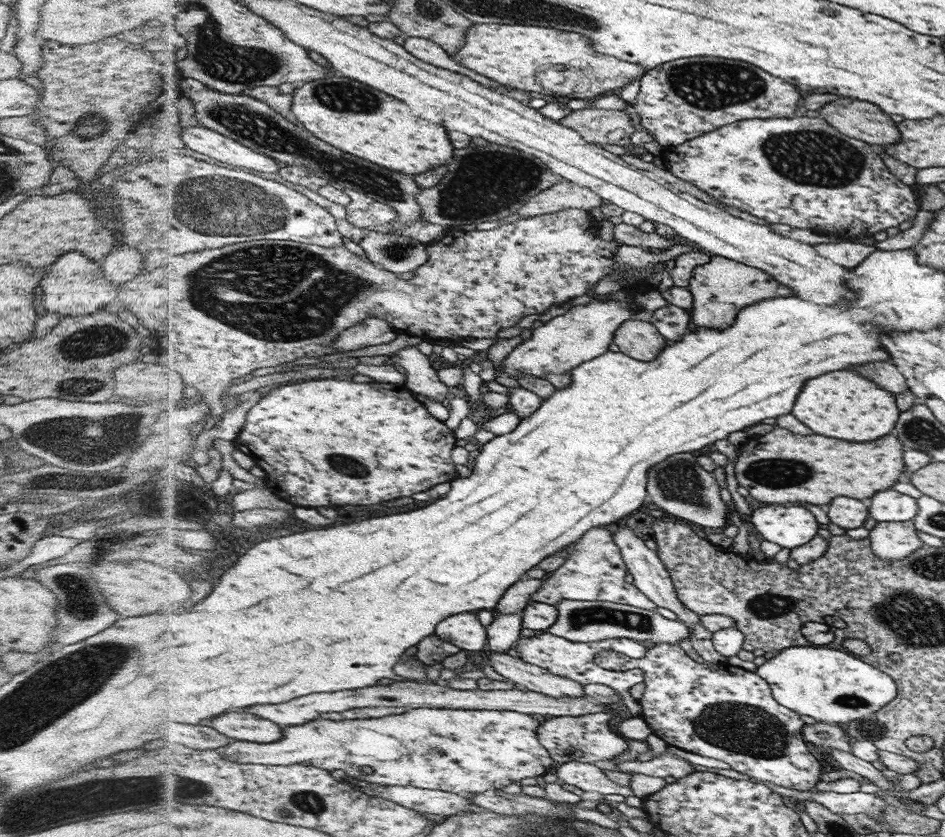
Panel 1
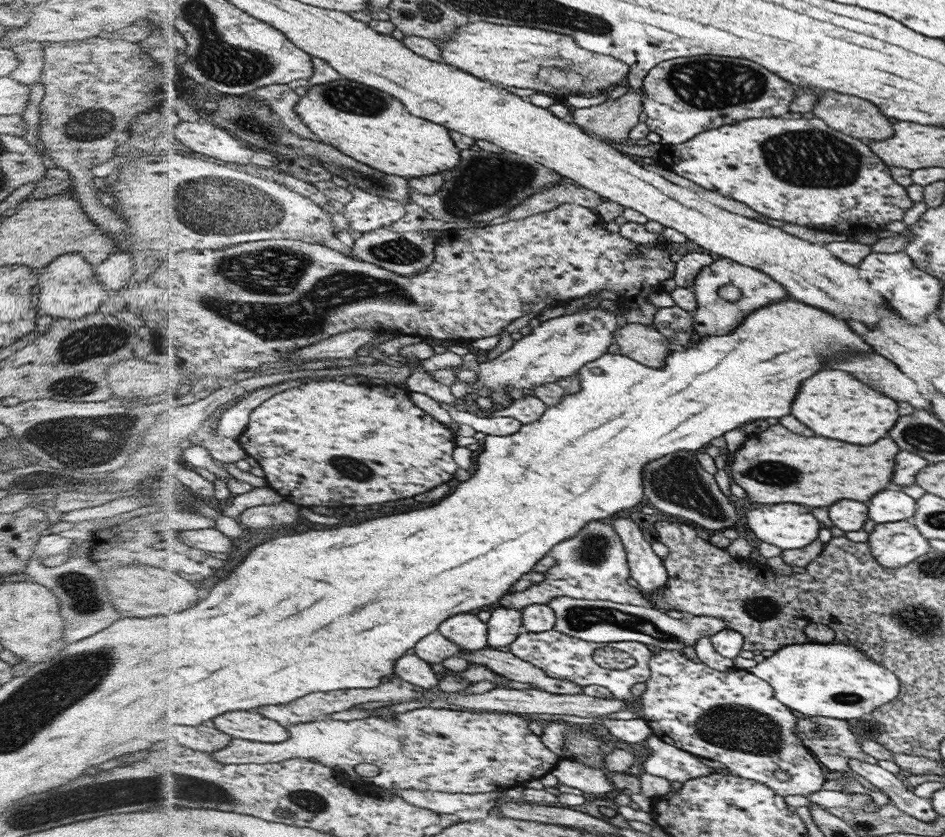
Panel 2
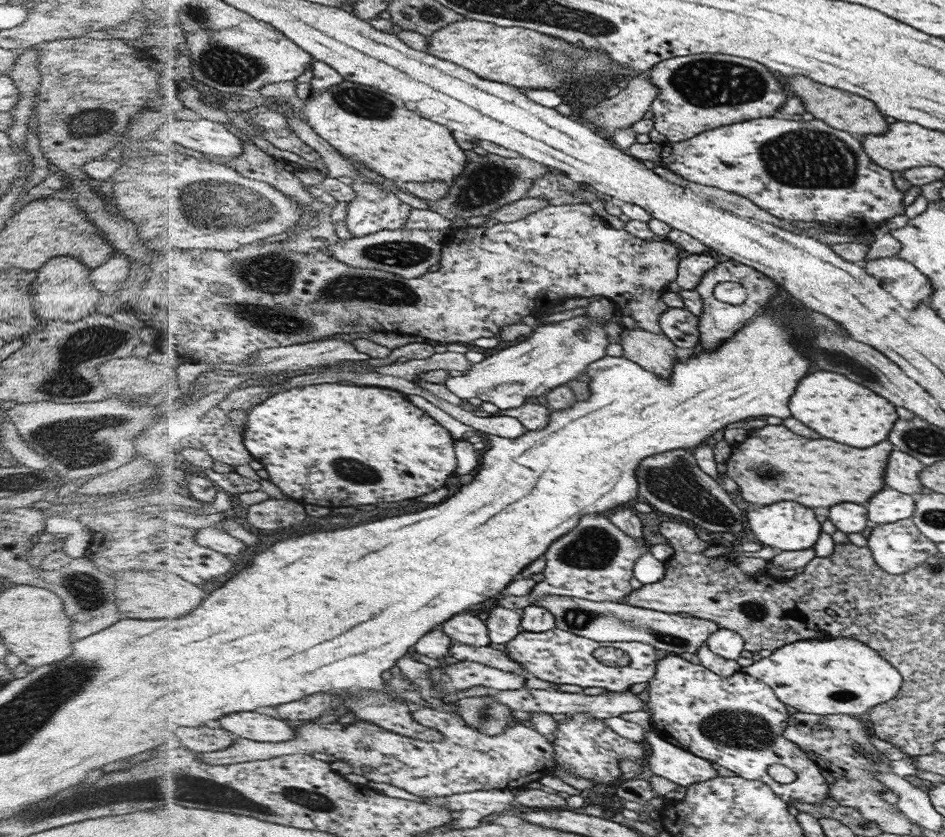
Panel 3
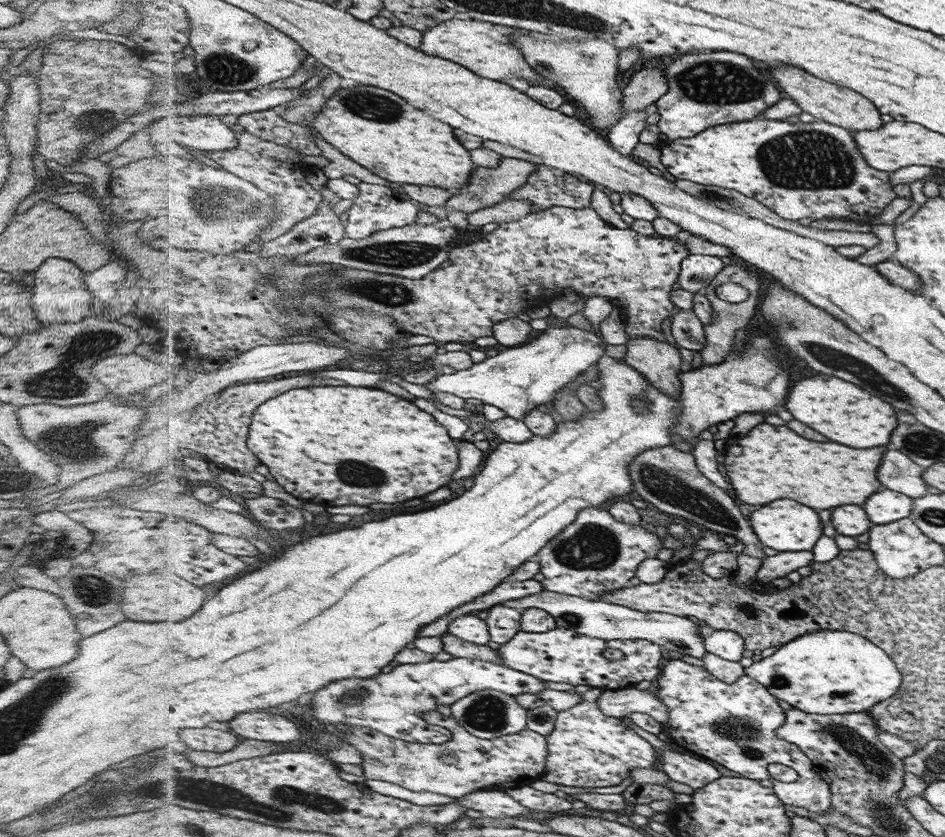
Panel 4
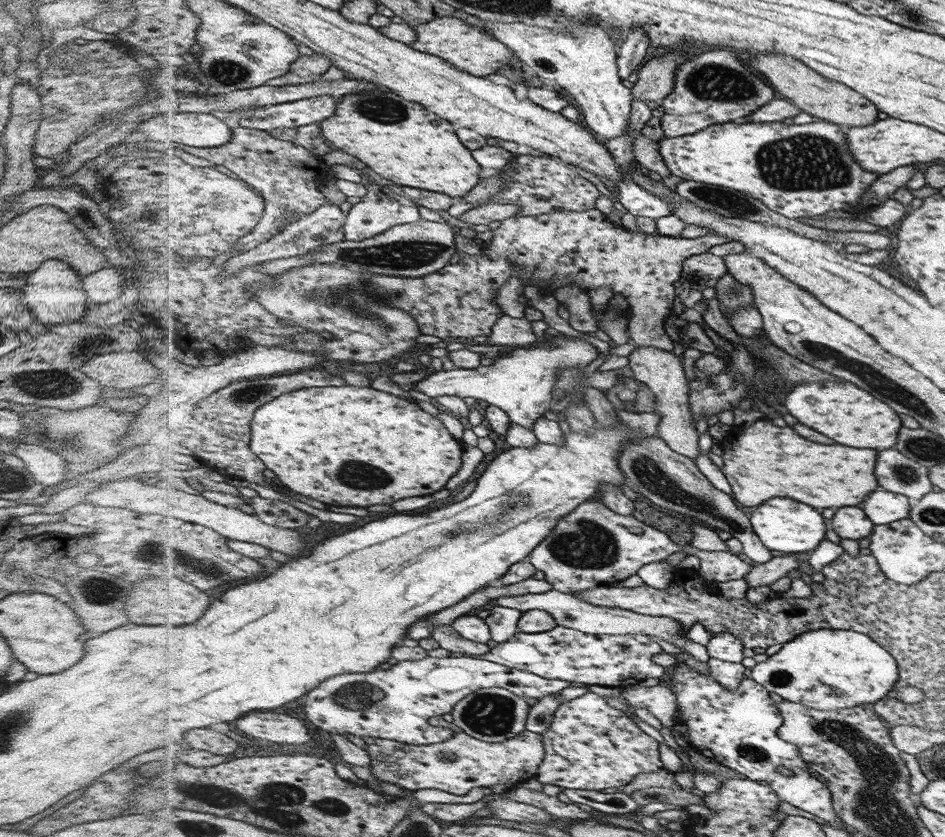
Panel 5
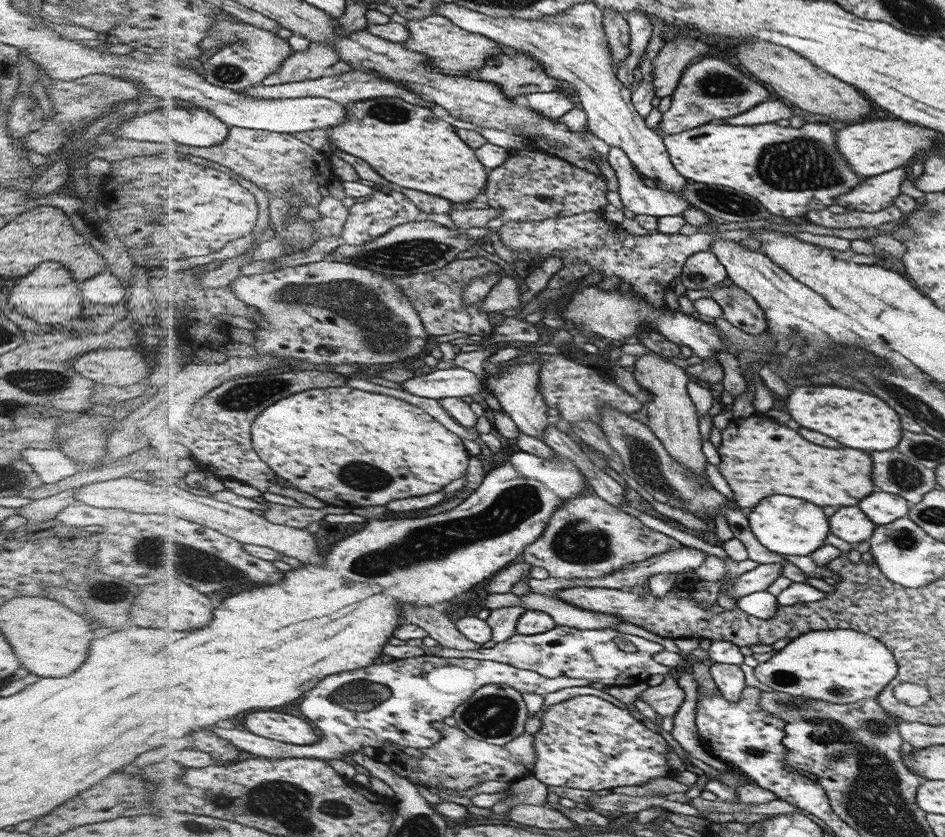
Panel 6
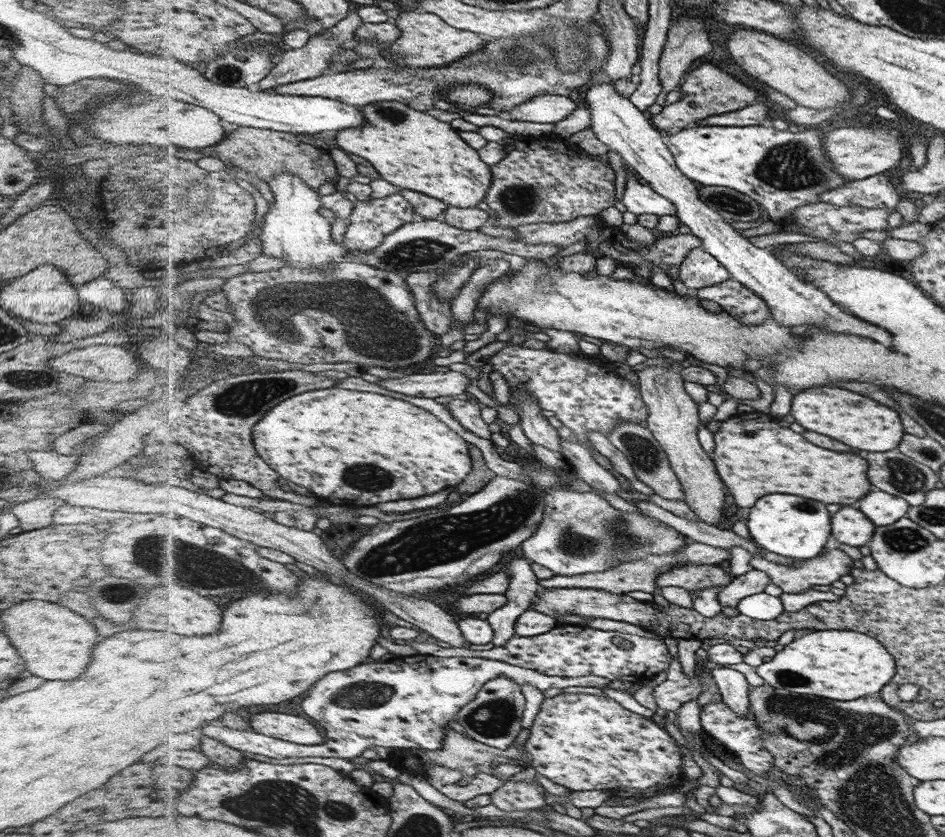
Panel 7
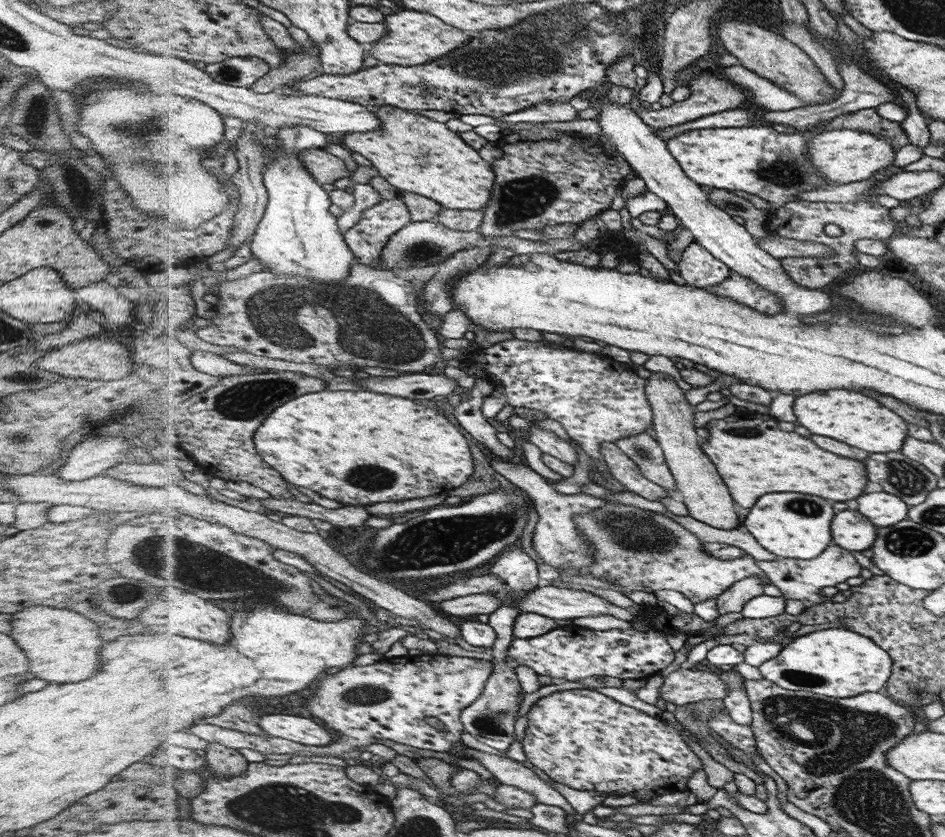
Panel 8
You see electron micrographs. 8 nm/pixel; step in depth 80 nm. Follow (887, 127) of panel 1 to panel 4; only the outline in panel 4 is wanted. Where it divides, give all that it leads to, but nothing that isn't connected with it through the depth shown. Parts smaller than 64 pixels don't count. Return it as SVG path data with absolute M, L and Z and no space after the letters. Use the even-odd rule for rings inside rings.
M774 66L772 76L784 89L786 98L795 100L798 106L808 114L812 114L820 121L832 123L834 126L844 127L852 132L858 130L878 130L883 126L879 107L870 102L863 94L854 92L843 86L834 86L824 79L816 78L808 71L794 68L794 66Z

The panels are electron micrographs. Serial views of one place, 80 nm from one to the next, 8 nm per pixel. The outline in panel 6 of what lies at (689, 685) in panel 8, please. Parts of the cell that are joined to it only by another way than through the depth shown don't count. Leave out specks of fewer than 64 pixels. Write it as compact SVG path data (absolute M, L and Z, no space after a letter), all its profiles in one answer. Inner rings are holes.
M673 669L665 676L661 684L649 686L640 692L637 698L641 698L664 718L674 716L685 697L684 690L678 685L678 676L679 673Z

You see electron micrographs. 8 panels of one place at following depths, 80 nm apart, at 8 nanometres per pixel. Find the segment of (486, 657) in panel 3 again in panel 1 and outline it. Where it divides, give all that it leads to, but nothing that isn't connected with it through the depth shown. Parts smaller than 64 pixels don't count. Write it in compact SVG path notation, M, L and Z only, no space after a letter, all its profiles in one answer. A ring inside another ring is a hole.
M506 652L490 654L492 668L508 681L526 686L526 690L554 698L585 696L583 684L548 672L545 668L526 662Z

